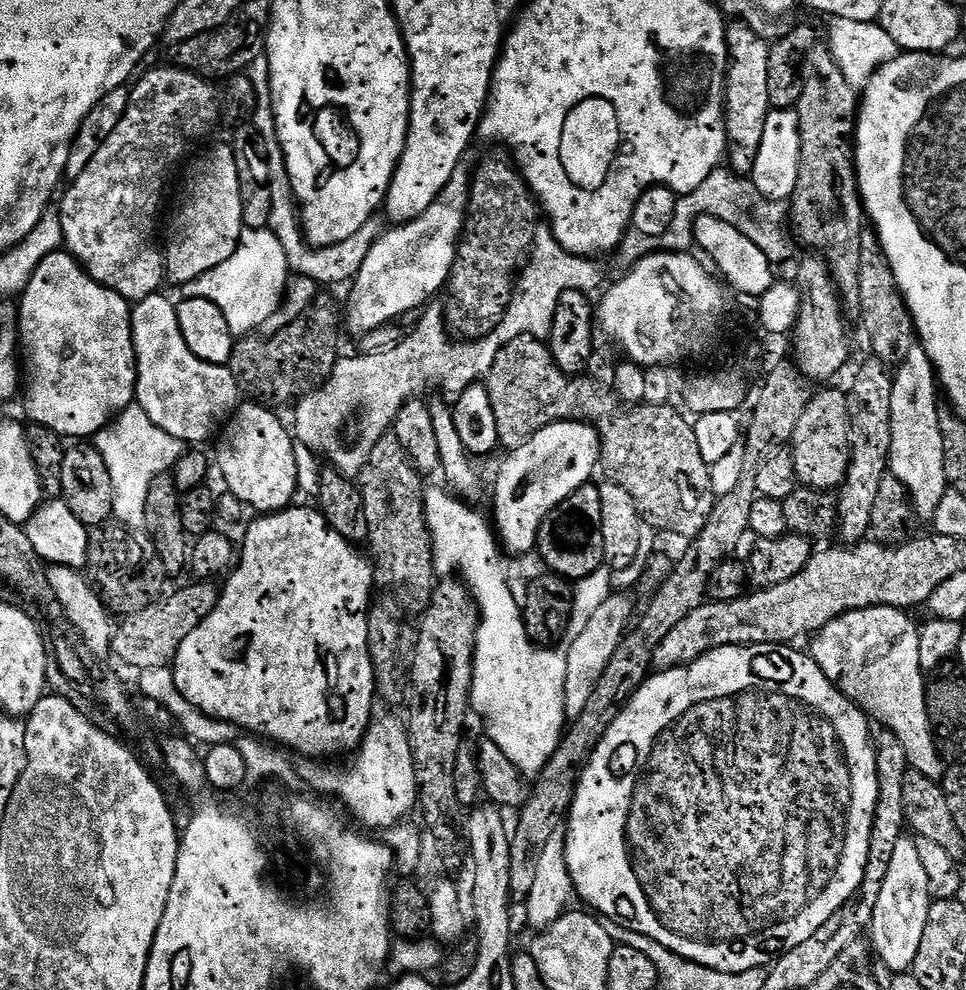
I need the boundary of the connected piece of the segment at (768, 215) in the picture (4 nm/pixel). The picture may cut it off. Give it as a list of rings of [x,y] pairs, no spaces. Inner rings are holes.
[[[724,166],[715,168],[710,174],[710,178],[706,178],[706,182],[702,182],[702,186],[698,186],[698,190],[681,195],[677,199],[674,222],[670,222],[670,230],[666,230],[666,234],[651,236],[635,230],[629,231],[625,235],[624,241],[620,243],[618,256],[625,260],[625,265],[631,266],[644,256],[651,256],[654,252],[687,253],[693,247],[696,238],[694,226],[698,217],[717,216],[726,222],[736,224],[743,232],[748,233],[750,242],[754,242],[754,246],[758,246],[762,250],[762,254],[766,254],[768,261],[774,266],[780,266],[780,264],[786,263],[795,254],[798,244],[789,233],[789,237],[784,233],[785,209],[783,212],[780,209],[783,207],[777,206],[775,203],[765,199],[764,196],[757,194],[756,187],[753,186],[751,179],[741,178]],[[752,197],[756,201],[752,204],[753,216],[748,217],[748,208],[742,202],[744,198]]]

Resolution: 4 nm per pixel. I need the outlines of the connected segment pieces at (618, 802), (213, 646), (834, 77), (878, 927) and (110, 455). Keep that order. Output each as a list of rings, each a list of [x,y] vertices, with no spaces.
[[[730,644],[726,648],[716,648],[705,656],[699,656],[693,664],[683,664],[680,668],[671,668],[665,672],[657,671],[649,675],[648,679],[636,689],[636,693],[628,697],[624,707],[620,709],[618,718],[614,718],[610,730],[606,730],[602,742],[598,742],[594,754],[584,765],[584,773],[581,774],[576,790],[572,794],[572,806],[568,809],[566,817],[564,845],[566,846],[566,866],[570,872],[575,895],[579,899],[581,896],[589,904],[587,907],[604,920],[612,920],[626,930],[637,932],[646,938],[654,938],[654,942],[666,946],[666,950],[707,968],[713,968],[719,972],[741,972],[771,965],[775,957],[783,956],[784,953],[794,950],[794,946],[809,940],[814,930],[818,930],[818,926],[826,926],[826,922],[834,918],[837,910],[855,897],[858,886],[862,886],[862,878],[870,854],[872,823],[876,817],[876,803],[878,802],[876,749],[873,733],[868,733],[868,724],[870,725],[869,717],[860,711],[857,704],[846,699],[830,682],[830,678],[826,678],[826,674],[822,674],[822,670],[811,655],[807,651],[799,652],[796,646],[788,644],[749,644],[747,646]]]
[[[289,506],[283,511],[261,515],[256,518],[260,520],[249,526],[248,533],[244,536],[244,549],[241,552],[239,549],[238,559],[230,575],[223,581],[225,584],[220,588],[220,600],[215,610],[198,626],[198,630],[194,630],[194,634],[186,637],[186,642],[182,642],[172,672],[182,696],[206,715],[237,724],[245,733],[253,732],[256,736],[265,736],[266,739],[273,740],[273,745],[297,757],[340,758],[336,756],[360,747],[374,719],[372,699],[375,701],[378,696],[376,668],[372,665],[372,655],[368,649],[368,614],[373,603],[374,568],[365,557],[365,561],[360,557],[361,549],[334,531],[315,507],[296,507]]]
[[[817,43],[814,50],[810,50],[810,62],[806,62],[806,82],[802,86],[802,98],[798,98],[794,111],[798,114],[798,126],[800,127],[800,137],[802,138],[802,158],[798,166],[798,186],[794,190],[790,201],[790,224],[796,227],[794,236],[801,245],[804,244],[808,248],[817,248],[819,255],[826,261],[831,273],[832,278],[836,282],[837,293],[845,301],[852,300],[852,302],[859,301],[860,295],[858,294],[858,266],[862,266],[862,234],[866,231],[866,213],[864,210],[864,202],[860,199],[860,188],[856,184],[856,162],[854,159],[854,144],[853,137],[856,135],[856,118],[860,114],[860,101],[861,97],[858,95],[858,89],[850,86],[850,82],[846,82],[846,78],[842,75],[842,70],[838,70],[838,62],[834,62],[834,54],[828,48],[827,43]]]
[[[901,838],[898,846],[894,846],[890,870],[886,870],[886,882],[882,882],[882,894],[878,894],[878,906],[874,906],[870,929],[871,947],[883,967],[892,972],[908,972],[911,969],[914,958],[918,958],[922,930],[926,930],[926,914],[932,902],[933,898],[928,893],[926,870],[918,858],[915,839]]]
[[[133,406],[124,409],[112,423],[96,433],[94,447],[98,454],[102,454],[106,470],[110,470],[110,482],[114,490],[112,510],[115,519],[125,528],[143,529],[146,496],[150,491],[150,484],[156,475],[171,473],[182,451],[181,441],[166,434],[166,430],[154,426],[154,422],[150,422],[150,418],[139,406]]]

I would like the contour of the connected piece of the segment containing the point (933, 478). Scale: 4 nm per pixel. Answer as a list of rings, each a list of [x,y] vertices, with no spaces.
[[[919,346],[907,351],[906,358],[895,365],[890,390],[890,454],[888,455],[888,471],[908,491],[912,500],[912,508],[921,521],[935,521],[938,505],[942,498],[950,491],[946,478],[946,458],[942,450],[942,426],[940,425],[941,401],[936,401],[938,396],[938,381],[935,371],[928,362],[928,356]]]

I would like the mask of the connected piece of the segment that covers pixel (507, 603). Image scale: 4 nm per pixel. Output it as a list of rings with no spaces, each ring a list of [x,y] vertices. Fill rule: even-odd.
[[[429,487],[424,494],[424,517],[428,520],[428,530],[432,534],[432,550],[436,567],[441,573],[452,574],[457,568],[459,579],[463,580],[476,602],[478,623],[476,626],[476,648],[472,655],[472,699],[473,713],[484,716],[487,739],[498,742],[502,754],[518,766],[525,778],[535,778],[550,762],[550,754],[558,750],[560,737],[564,735],[566,717],[564,714],[564,683],[566,682],[567,651],[552,646],[534,644],[524,625],[518,596],[508,589],[508,576],[500,565],[502,548],[493,529],[471,508],[471,503],[445,490],[443,487]]]

